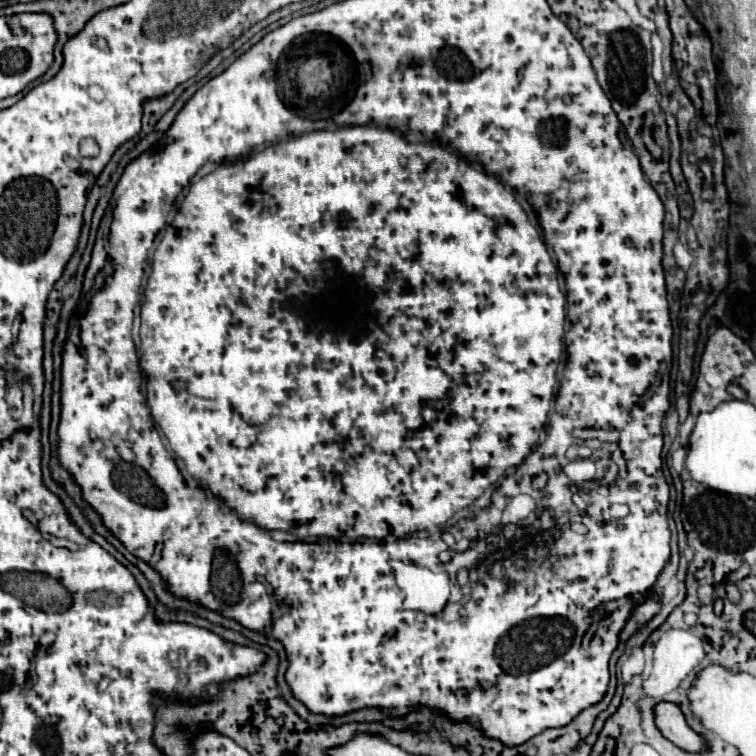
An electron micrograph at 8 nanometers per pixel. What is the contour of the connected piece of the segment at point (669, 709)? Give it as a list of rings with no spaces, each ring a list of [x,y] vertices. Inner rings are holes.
[[[659,702],[653,708],[655,724],[661,730],[661,734],[677,744],[679,748],[685,748],[687,752],[701,752],[705,748],[705,742],[699,734],[695,734],[687,722],[683,712],[673,702]]]

